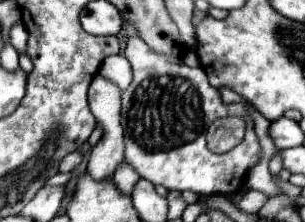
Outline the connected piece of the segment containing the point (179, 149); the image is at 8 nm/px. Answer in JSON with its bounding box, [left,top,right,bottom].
[121,38,261,196]

